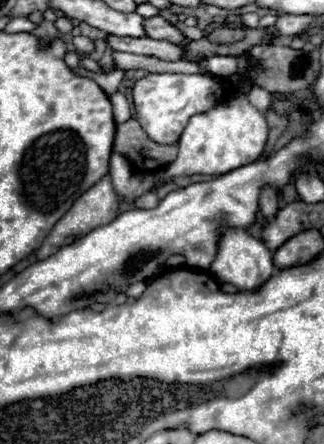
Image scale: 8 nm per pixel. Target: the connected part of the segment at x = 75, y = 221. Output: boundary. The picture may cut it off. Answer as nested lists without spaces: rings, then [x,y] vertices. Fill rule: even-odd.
[[[105,176],[93,188],[89,188],[85,194],[81,194],[75,200],[75,204],[71,206],[71,210],[53,226],[51,234],[45,238],[43,246],[37,250],[37,260],[45,260],[53,252],[57,252],[61,246],[71,244],[73,240],[81,238],[85,232],[91,232],[93,228],[99,228],[99,226],[105,226],[105,224],[113,222],[117,218],[117,210],[119,210],[119,198],[117,198],[117,194],[115,194],[115,190],[111,186],[111,178]]]

